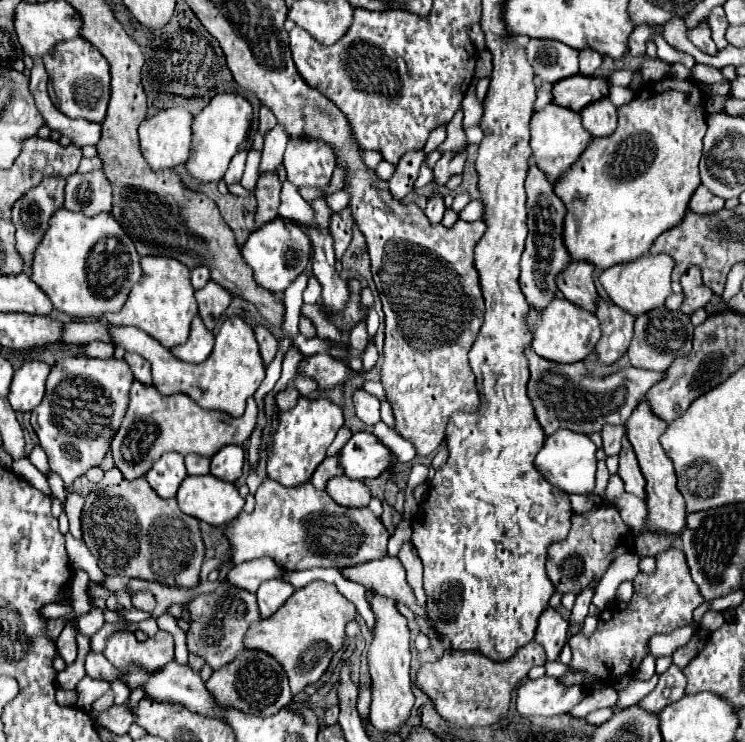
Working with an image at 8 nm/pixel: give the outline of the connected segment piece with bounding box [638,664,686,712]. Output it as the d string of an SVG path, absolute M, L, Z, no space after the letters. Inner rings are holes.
M672 664L664 674L660 674L658 686L638 704L644 710L660 712L662 708L678 702L684 694L686 694L686 676L682 674L682 670L676 664Z

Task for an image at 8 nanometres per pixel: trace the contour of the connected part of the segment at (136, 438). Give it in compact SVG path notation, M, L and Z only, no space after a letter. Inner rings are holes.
M134 380L130 388L130 404L126 416L110 444L114 466L122 472L124 480L132 480L144 476L148 468L152 468L152 464L170 450L182 456L214 456L216 450L228 444L244 444L256 426L256 414L258 408L254 398L248 400L246 412L240 418L232 418L224 412L204 410L184 394L162 396L154 386L144 386Z

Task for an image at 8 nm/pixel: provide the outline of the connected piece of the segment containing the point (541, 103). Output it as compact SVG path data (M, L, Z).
M549 86L547 89L539 89L537 91L537 98L534 103L534 109L541 110L542 108L550 104L552 100L553 96L551 94L551 86Z

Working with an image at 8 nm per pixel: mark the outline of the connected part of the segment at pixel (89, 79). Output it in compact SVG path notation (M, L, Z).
M76 38L64 44L58 44L52 56L44 56L44 66L50 76L50 86L52 86L50 96L54 96L54 104L60 112L64 112L68 118L84 118L84 120L98 122L98 124L104 122L106 106L110 100L110 70L108 70L106 58L92 44L88 44L84 38Z

